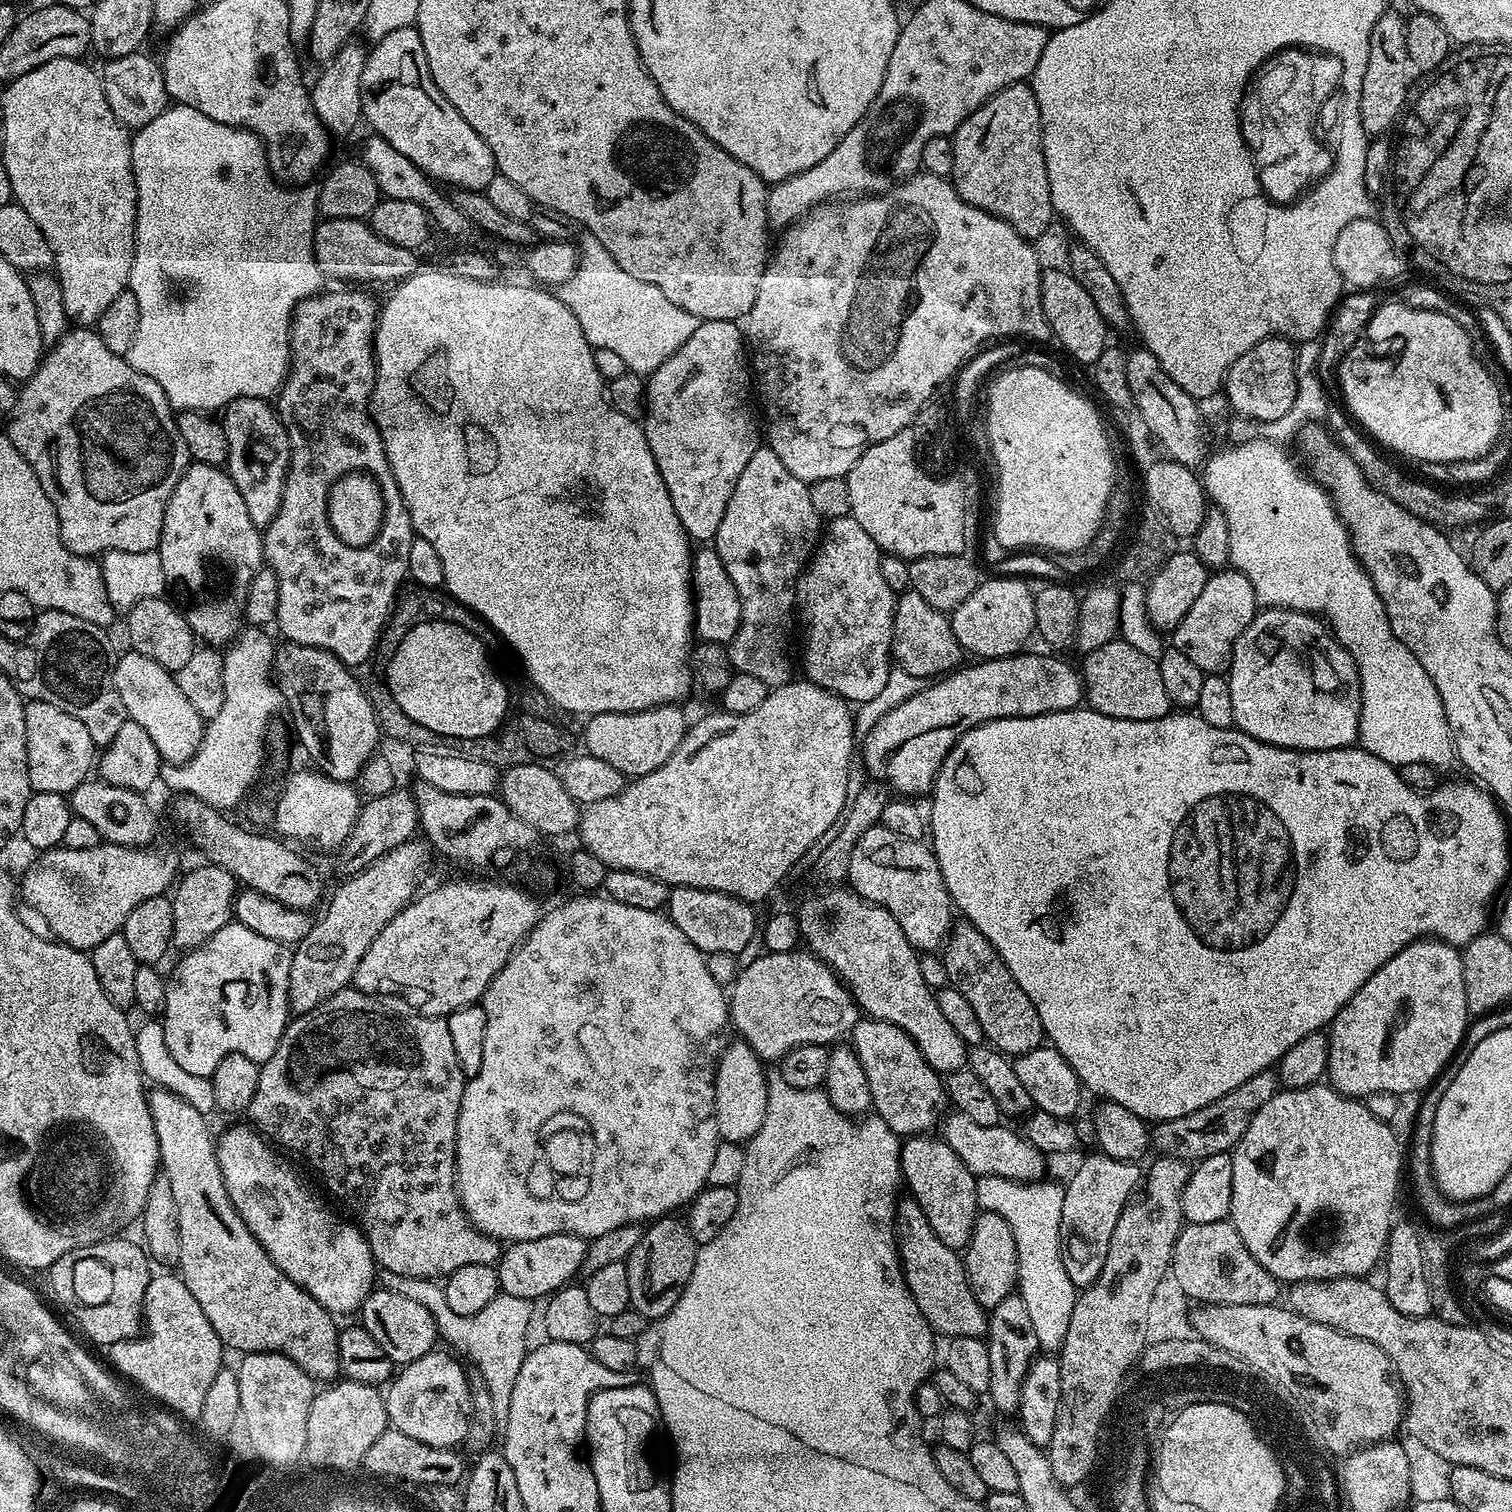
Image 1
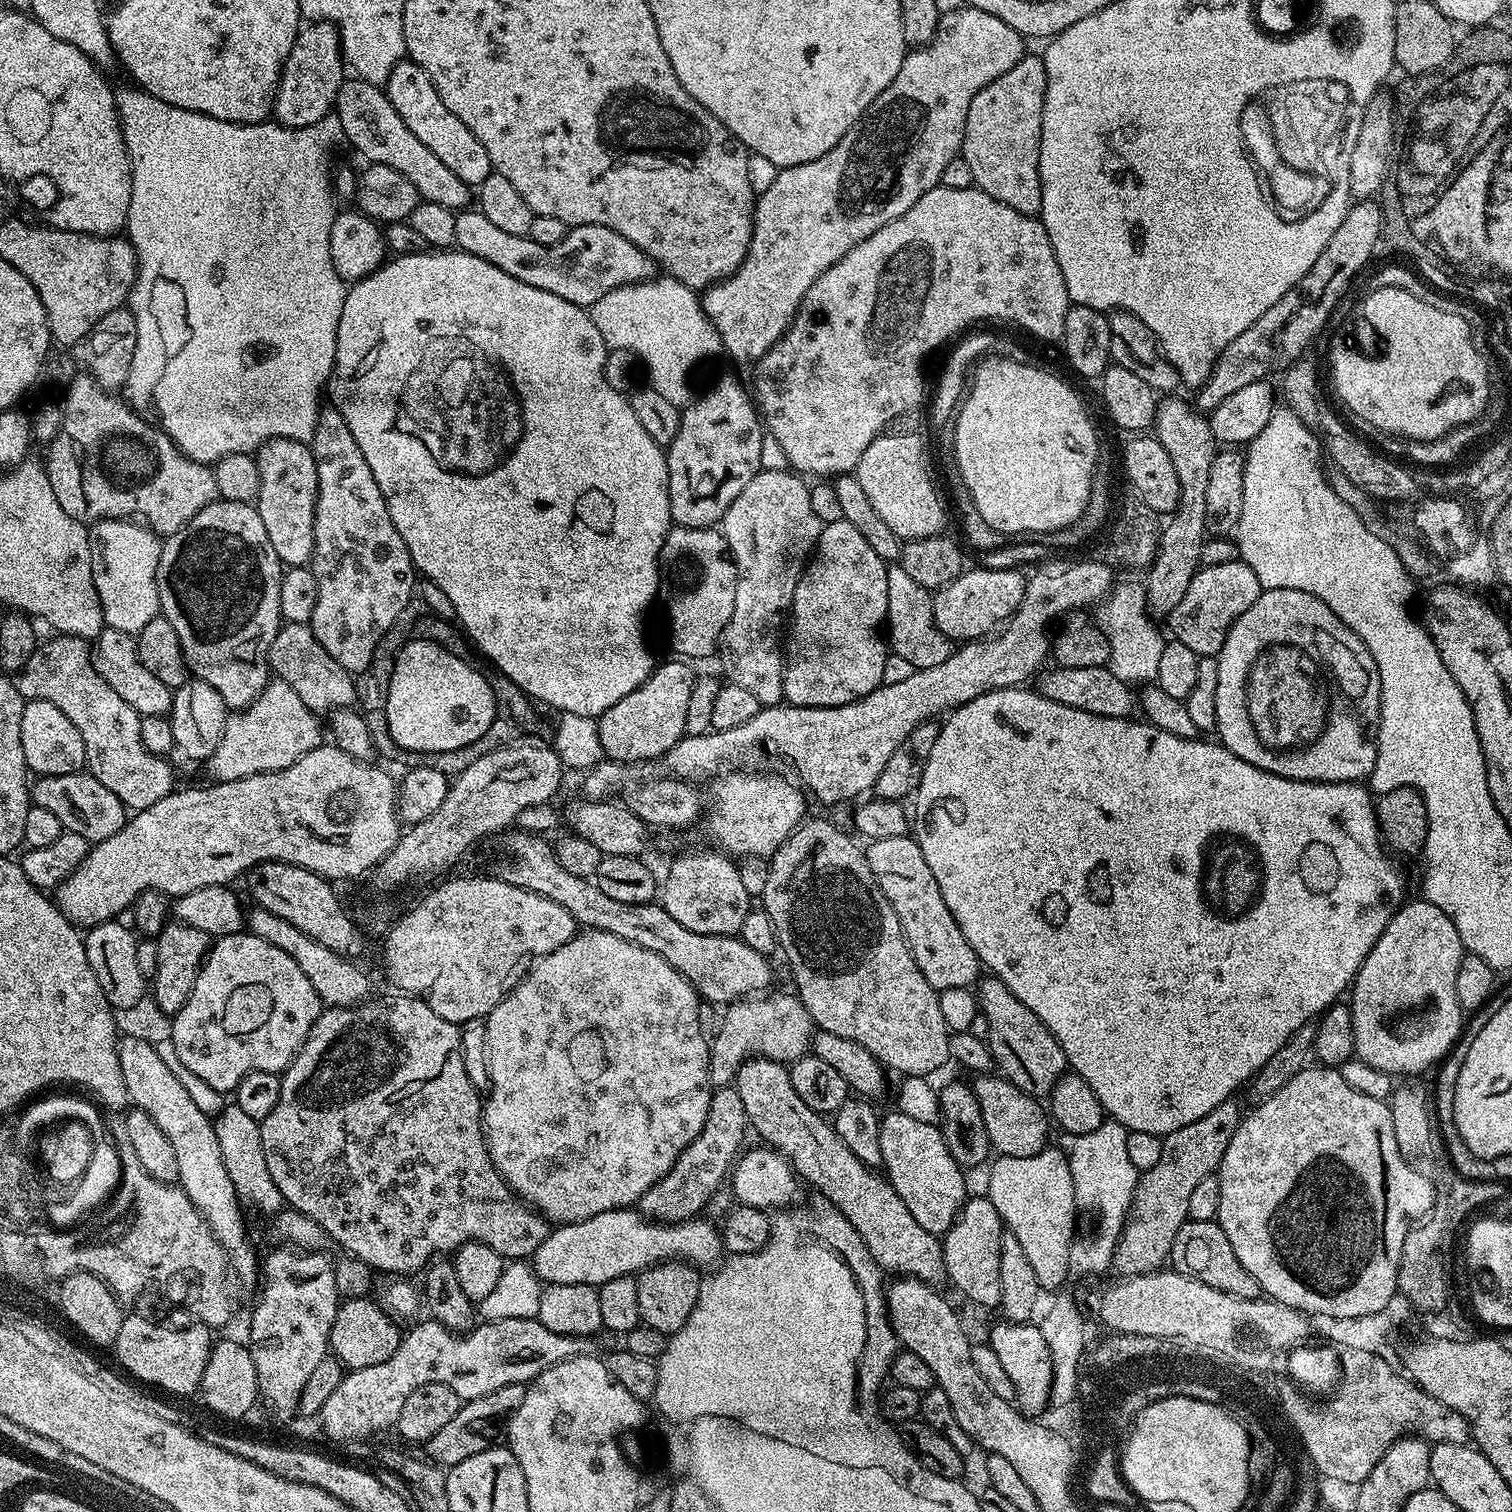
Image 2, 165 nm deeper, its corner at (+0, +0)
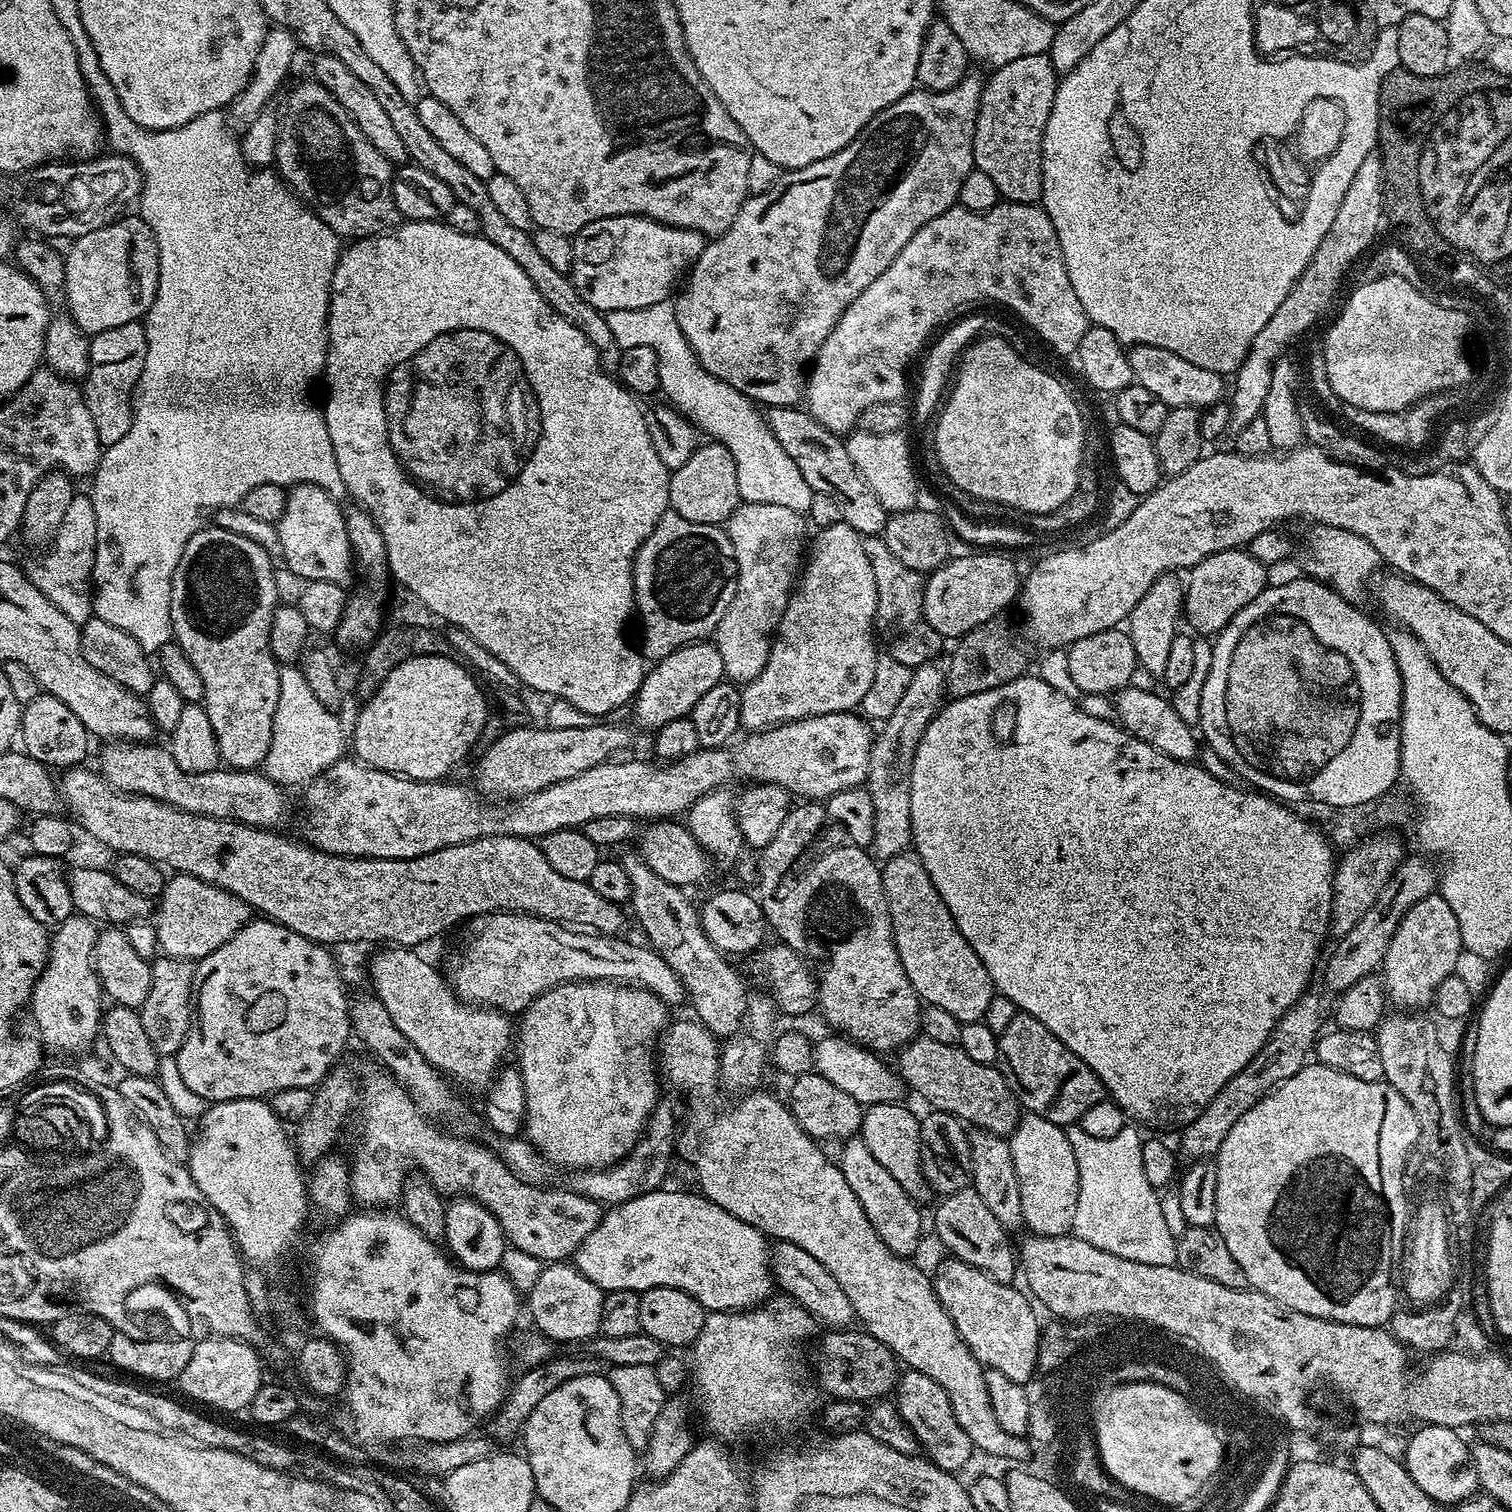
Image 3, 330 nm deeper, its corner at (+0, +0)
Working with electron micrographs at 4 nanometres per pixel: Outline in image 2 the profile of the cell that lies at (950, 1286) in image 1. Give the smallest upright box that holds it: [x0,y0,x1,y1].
[734,1059,945,1282]

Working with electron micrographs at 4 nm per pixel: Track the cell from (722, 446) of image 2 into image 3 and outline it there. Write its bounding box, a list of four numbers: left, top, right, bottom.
[668,442,737,525]

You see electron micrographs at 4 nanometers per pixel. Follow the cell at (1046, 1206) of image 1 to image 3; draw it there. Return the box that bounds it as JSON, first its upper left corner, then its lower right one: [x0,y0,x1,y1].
[1007,1114,1079,1236]

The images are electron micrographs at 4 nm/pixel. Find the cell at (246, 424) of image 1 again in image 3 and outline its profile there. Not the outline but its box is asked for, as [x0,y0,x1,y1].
[276,484,354,584]

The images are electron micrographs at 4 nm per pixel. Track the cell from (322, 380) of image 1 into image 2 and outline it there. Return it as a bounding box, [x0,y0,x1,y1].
[310,406,418,674]

